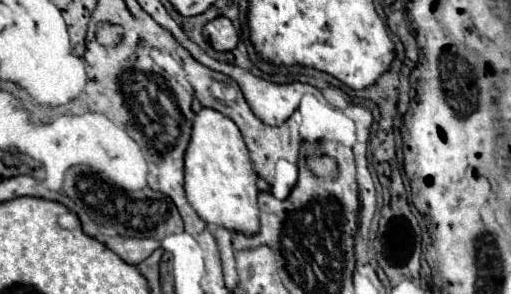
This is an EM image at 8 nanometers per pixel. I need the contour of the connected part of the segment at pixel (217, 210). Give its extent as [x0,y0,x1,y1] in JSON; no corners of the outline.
[185,107,259,237]

